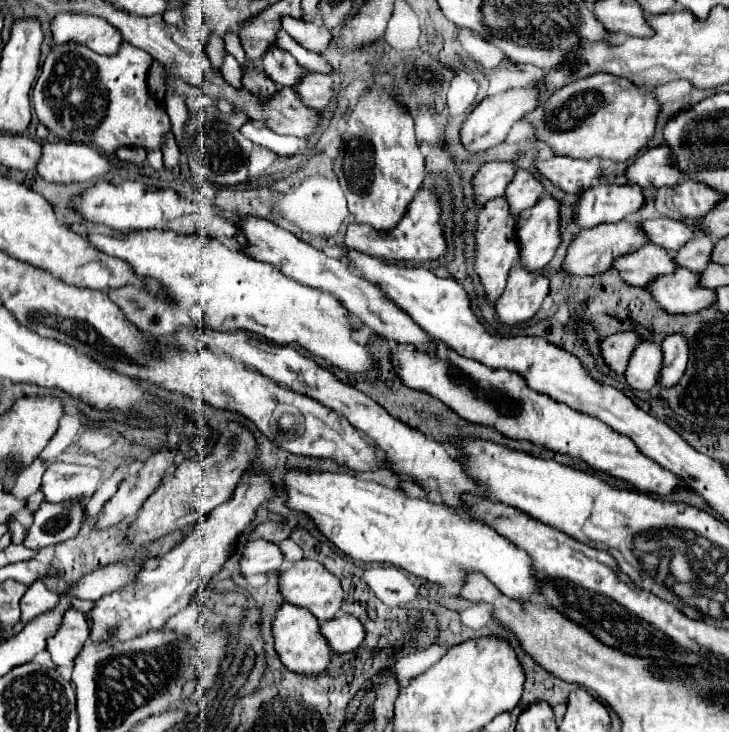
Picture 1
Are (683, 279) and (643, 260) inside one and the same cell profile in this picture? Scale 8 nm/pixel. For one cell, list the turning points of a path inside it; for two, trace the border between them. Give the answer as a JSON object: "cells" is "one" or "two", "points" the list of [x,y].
{"cells":"two","points":[[649,288],[649,286],[652,284],[652,281],[656,280],[656,277],[670,276],[672,273],[676,272],[676,269],[679,268]]}

